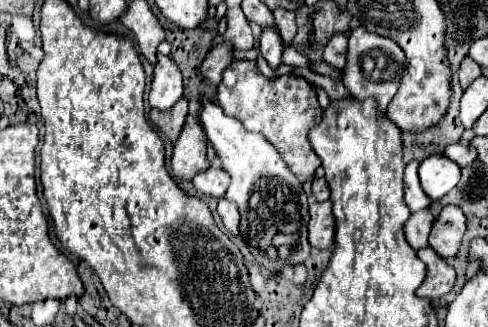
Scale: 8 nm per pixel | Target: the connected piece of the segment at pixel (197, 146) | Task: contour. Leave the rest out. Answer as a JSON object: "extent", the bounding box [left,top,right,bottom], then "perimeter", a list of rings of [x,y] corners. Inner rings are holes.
{"extent":[172,116,210,182],"perimeter":[[[188,116],[180,138],[174,144],[172,154],[172,174],[180,182],[190,182],[200,170],[210,166],[206,158],[206,140],[202,136],[202,126],[196,118]]]}

